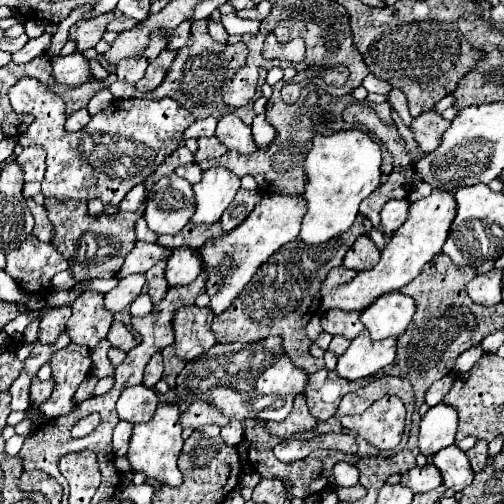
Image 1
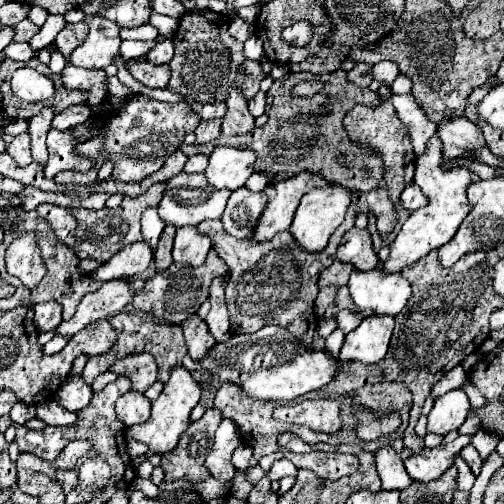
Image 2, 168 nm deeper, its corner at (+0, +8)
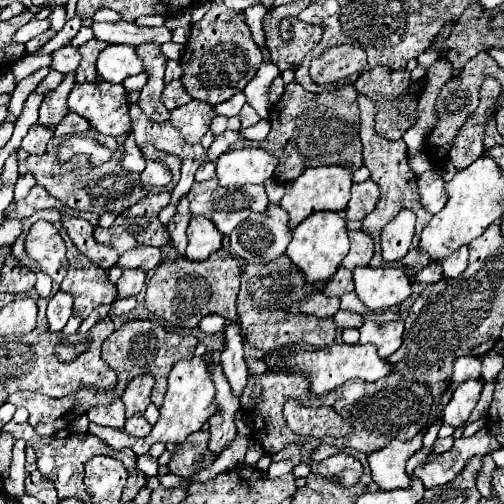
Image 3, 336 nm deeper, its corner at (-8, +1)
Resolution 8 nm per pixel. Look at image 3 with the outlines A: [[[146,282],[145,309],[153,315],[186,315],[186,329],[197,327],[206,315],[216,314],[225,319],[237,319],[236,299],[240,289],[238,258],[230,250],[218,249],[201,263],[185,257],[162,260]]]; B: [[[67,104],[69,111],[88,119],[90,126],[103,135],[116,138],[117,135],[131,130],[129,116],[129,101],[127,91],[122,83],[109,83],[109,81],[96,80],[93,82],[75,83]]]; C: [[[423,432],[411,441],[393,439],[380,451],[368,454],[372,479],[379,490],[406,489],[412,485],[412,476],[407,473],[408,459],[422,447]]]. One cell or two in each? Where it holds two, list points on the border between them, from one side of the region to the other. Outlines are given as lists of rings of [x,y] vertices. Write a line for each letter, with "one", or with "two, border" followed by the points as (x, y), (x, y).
A: one
B: one
C: one

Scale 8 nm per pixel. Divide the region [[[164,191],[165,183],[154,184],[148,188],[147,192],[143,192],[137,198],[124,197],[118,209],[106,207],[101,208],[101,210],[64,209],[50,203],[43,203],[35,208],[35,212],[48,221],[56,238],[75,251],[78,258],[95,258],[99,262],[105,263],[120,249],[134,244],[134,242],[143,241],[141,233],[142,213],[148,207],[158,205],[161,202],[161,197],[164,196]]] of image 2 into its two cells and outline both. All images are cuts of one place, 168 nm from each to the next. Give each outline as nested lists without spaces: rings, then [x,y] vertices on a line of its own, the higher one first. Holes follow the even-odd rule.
[[[157,183],[147,192],[143,192],[137,198],[124,197],[118,209],[106,207],[101,210],[71,209],[71,213],[76,218],[76,246],[75,254],[78,258],[95,258],[101,263],[108,262],[120,249],[128,247],[134,242],[143,241],[141,233],[142,213],[154,205],[161,202],[164,196],[165,183]]]
[[[43,203],[35,208],[35,212],[48,221],[56,238],[75,251],[77,221],[73,213],[71,213],[71,209],[64,209],[50,203]]]

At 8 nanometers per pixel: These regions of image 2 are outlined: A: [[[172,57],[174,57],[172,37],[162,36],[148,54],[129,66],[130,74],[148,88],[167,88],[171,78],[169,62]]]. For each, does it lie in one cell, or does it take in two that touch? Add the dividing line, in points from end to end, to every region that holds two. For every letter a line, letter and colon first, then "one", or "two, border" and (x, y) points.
A: two, border (142, 58), (156, 65), (168, 65)

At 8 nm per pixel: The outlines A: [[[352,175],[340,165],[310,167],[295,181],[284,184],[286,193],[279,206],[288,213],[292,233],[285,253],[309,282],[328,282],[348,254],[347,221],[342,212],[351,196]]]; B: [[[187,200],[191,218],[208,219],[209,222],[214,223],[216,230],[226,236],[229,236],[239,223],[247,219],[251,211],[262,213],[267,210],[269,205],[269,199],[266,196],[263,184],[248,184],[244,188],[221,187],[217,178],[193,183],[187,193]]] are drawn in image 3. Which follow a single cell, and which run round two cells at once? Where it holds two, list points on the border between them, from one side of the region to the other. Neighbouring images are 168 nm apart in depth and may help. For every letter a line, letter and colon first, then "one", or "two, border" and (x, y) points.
A: two, border (341, 213), (338, 210), (318, 210), (304, 218), (291, 230)
B: one

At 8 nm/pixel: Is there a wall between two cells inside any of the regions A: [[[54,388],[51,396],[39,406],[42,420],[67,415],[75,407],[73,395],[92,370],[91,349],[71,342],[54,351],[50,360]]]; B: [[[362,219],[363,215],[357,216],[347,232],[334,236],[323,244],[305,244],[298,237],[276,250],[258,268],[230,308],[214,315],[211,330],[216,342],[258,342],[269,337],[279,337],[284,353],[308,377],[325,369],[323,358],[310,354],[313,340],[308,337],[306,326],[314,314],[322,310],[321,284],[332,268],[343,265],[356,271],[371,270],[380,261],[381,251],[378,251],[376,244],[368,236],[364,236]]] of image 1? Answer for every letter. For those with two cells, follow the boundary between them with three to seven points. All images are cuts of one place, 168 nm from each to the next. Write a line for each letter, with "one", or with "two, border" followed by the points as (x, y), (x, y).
A: one
B: two, border (362, 232), (347, 250), (343, 258), (343, 264)

